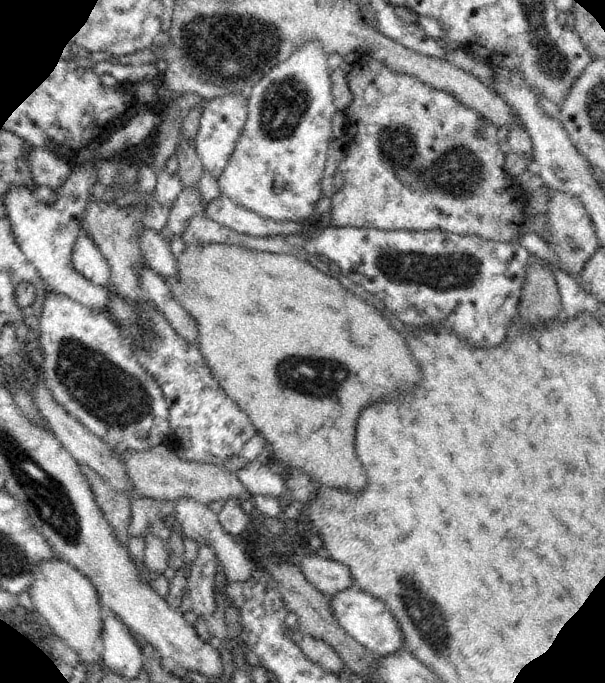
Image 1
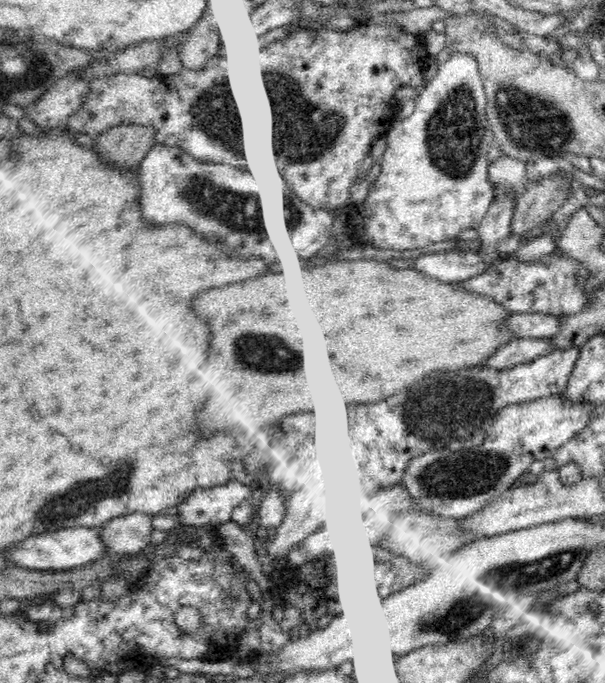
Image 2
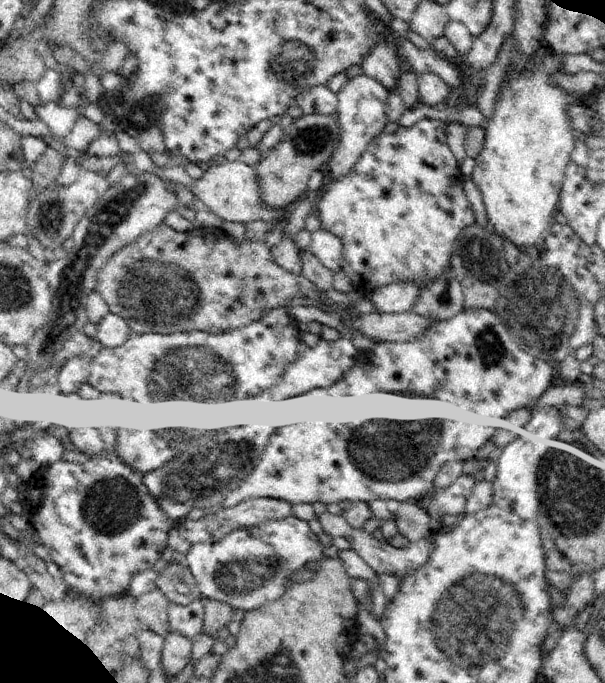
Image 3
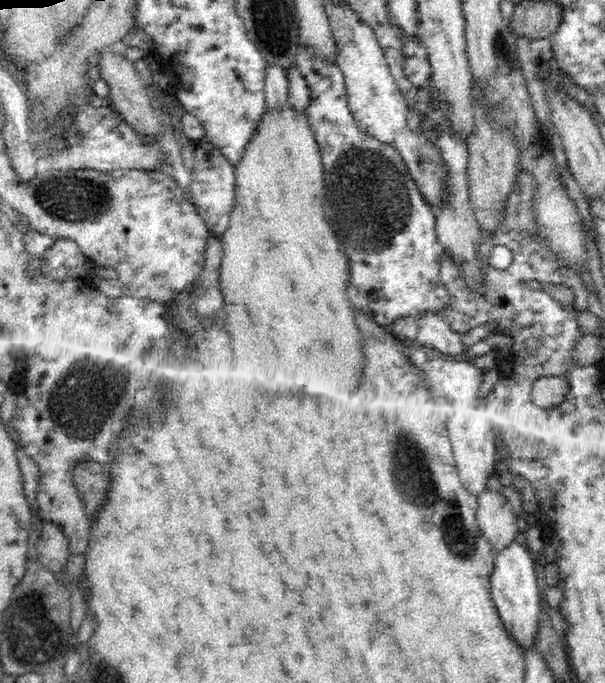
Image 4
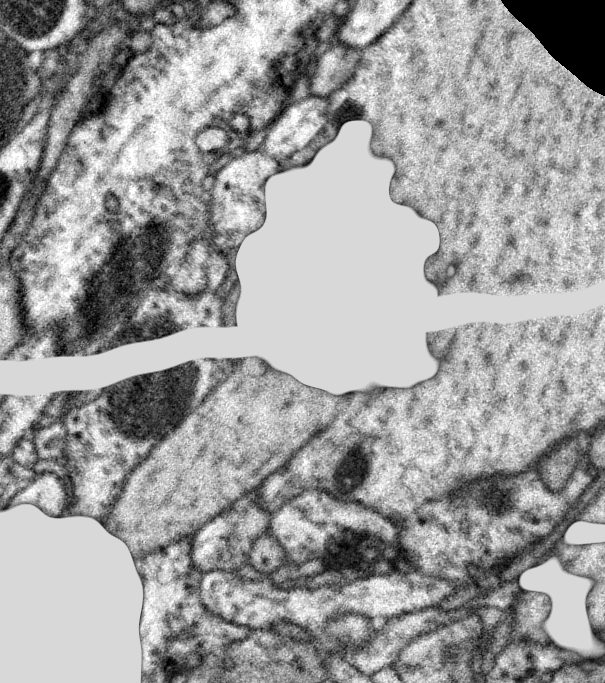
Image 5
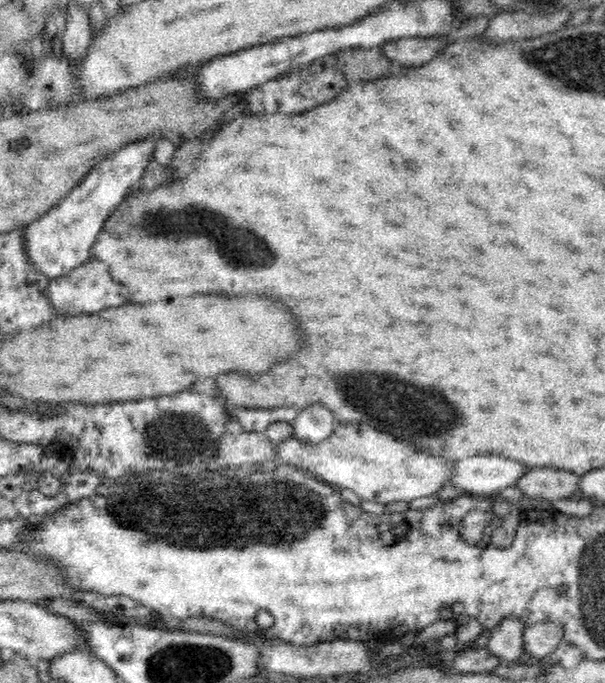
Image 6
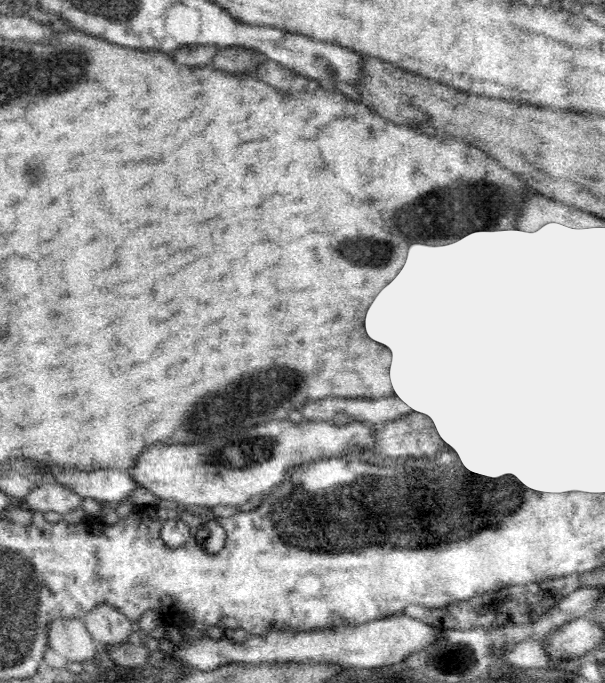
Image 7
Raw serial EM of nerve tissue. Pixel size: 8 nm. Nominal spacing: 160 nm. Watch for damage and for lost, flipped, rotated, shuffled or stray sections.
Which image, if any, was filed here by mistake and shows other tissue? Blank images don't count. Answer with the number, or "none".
3

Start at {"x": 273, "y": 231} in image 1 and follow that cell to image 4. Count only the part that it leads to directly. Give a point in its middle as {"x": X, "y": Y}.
{"x": 213, "y": 185}

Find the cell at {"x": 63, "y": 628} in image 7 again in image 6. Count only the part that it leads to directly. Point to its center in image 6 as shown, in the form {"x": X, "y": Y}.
{"x": 539, "y": 640}

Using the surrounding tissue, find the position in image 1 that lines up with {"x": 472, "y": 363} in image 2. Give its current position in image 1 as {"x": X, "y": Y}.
{"x": 151, "y": 283}

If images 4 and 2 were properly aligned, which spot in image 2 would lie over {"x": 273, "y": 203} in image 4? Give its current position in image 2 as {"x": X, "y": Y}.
{"x": 451, "y": 315}

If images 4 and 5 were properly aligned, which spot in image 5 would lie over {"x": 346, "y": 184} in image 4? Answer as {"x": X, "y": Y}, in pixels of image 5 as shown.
{"x": 153, "y": 418}

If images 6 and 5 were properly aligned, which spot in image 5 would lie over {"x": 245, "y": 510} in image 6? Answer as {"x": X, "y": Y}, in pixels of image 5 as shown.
{"x": 133, "y": 266}

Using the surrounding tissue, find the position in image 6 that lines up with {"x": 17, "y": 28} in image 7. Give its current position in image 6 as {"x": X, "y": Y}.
{"x": 565, "y": 10}

